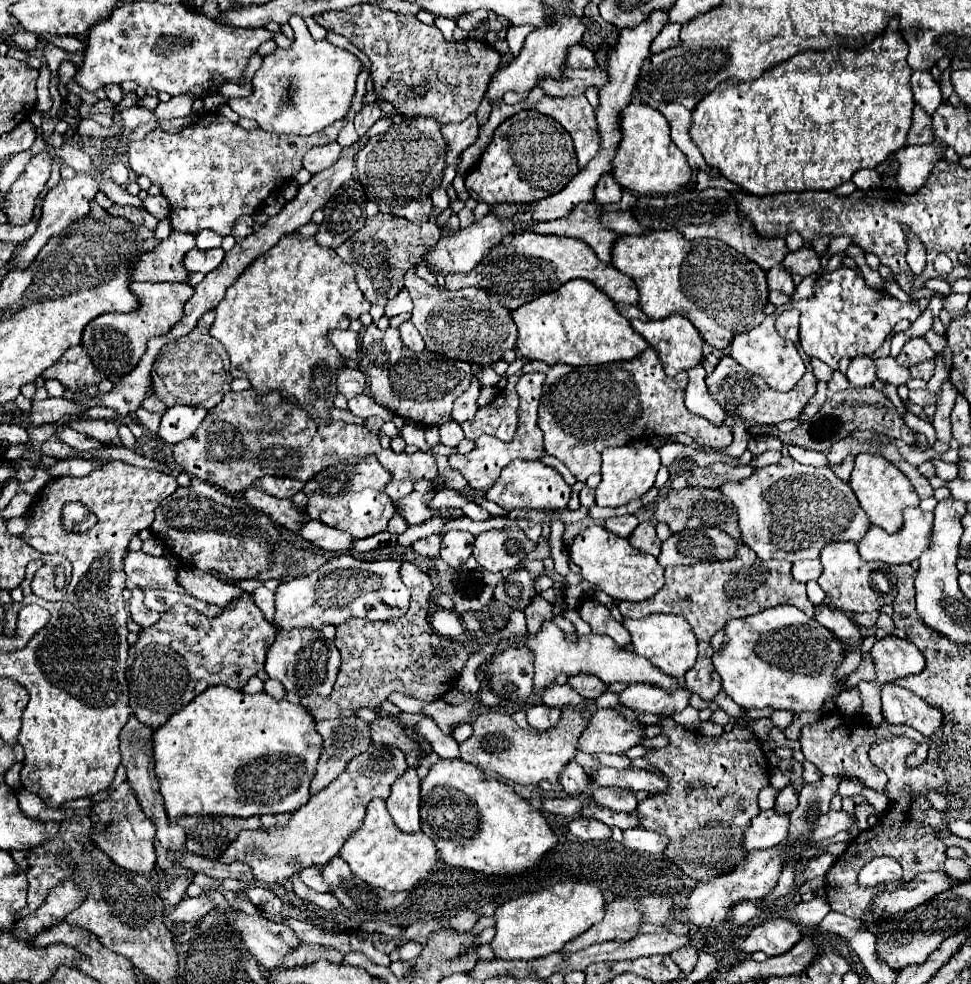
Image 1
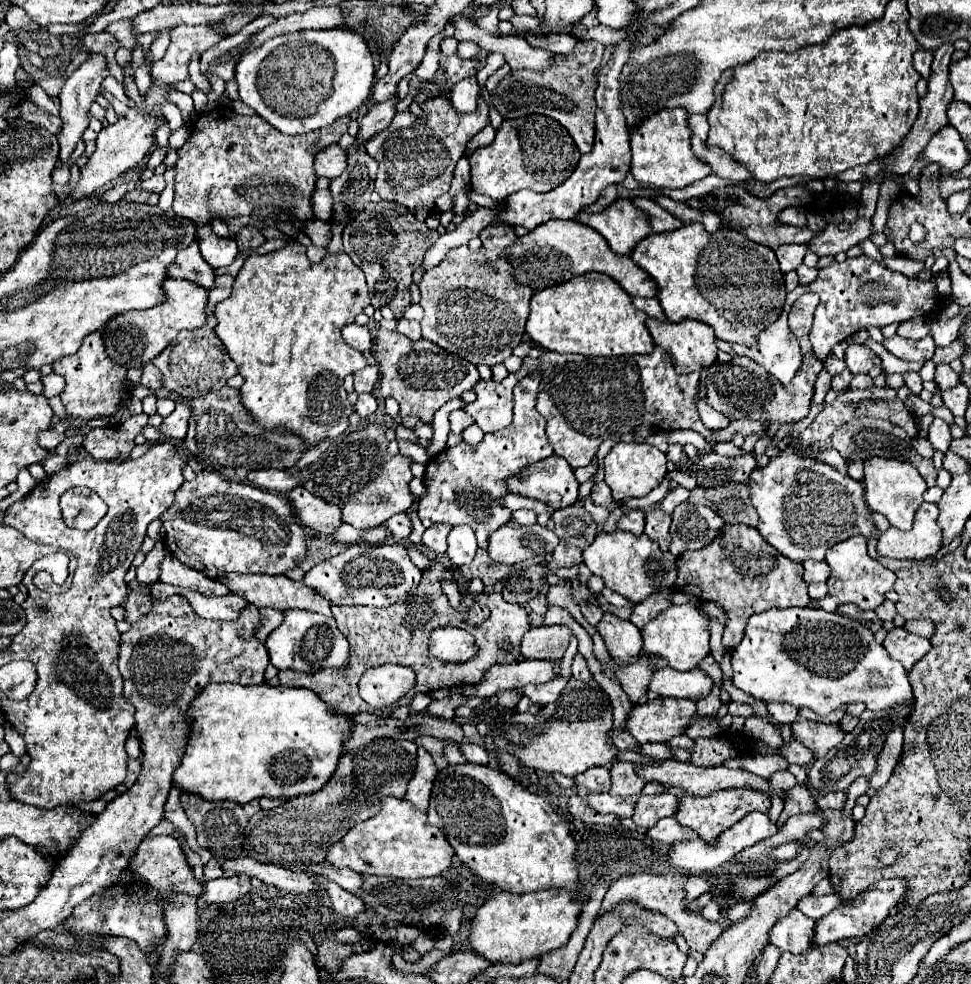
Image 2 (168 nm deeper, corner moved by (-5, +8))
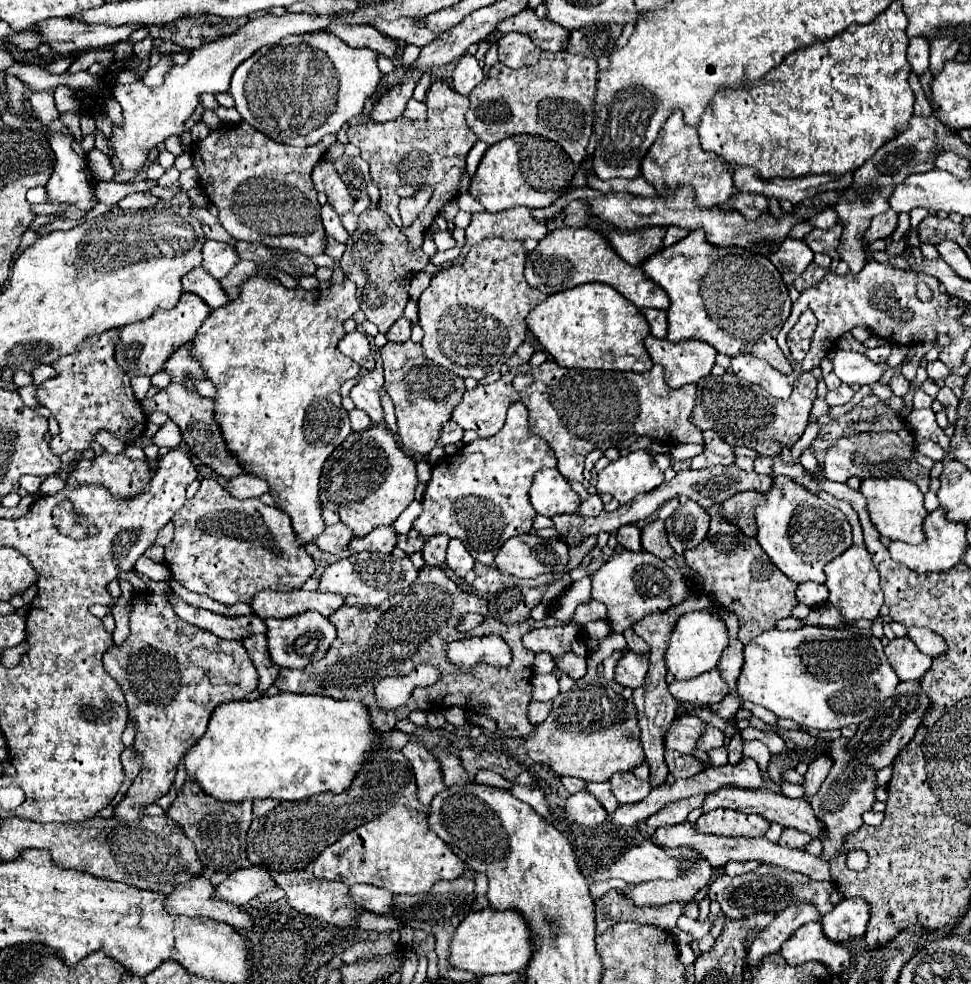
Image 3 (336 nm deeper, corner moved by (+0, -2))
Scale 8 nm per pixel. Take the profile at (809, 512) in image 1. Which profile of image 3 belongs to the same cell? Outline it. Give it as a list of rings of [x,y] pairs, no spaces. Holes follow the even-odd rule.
[[[789,476],[773,478],[773,488],[765,494],[765,502],[755,508],[755,520],[759,546],[771,556],[773,564],[797,584],[807,580],[825,582],[823,566],[853,544],[847,516]]]

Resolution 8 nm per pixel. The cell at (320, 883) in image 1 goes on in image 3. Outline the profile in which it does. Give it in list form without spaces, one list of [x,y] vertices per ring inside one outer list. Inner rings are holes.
[[[353,884],[349,886],[349,894],[357,902],[357,906],[375,914],[385,914],[385,910],[389,910],[393,904],[393,894],[389,890],[381,890],[369,884]]]

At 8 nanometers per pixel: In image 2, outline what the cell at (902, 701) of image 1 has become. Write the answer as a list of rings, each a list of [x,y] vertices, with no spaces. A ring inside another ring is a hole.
[[[786,608],[754,614],[748,620],[742,642],[732,650],[732,670],[734,686],[754,698],[764,702],[788,702],[796,708],[810,708],[820,716],[852,702],[862,702],[868,710],[886,710],[896,704],[912,704],[914,700],[912,686],[902,664],[888,656],[866,624],[820,608]]]

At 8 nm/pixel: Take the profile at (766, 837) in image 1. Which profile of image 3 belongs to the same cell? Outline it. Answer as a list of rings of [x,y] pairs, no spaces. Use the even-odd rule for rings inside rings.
[[[643,842],[627,850],[609,870],[593,872],[593,880],[621,878],[629,884],[649,882],[649,880],[675,880],[691,870],[687,860],[677,860],[667,856],[667,852],[653,842]]]

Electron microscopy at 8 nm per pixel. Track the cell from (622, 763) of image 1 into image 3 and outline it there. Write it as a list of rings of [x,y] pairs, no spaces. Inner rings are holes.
[[[665,750],[665,762],[669,766],[669,772],[675,778],[689,778],[693,774],[699,774],[703,770],[703,764],[699,760],[695,760],[693,756],[685,756],[681,752],[669,752]]]

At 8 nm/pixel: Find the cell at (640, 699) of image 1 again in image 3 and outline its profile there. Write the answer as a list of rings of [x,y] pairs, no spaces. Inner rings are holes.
[[[717,668],[691,680],[673,680],[671,684],[667,684],[667,688],[675,700],[691,702],[697,706],[721,702],[727,694],[727,684],[721,680]]]

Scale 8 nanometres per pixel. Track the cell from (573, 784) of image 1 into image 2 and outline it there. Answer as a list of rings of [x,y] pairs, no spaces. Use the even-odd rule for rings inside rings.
[[[590,768],[582,774],[576,776],[576,784],[586,790],[586,792],[592,792],[592,794],[598,794],[598,792],[608,792],[610,790],[610,770],[608,768]]]

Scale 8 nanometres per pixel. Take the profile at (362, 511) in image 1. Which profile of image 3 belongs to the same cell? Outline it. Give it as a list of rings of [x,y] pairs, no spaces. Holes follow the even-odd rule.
[[[371,426],[365,432],[353,432],[323,466],[319,500],[325,508],[337,512],[357,538],[367,536],[377,526],[391,526],[411,504],[417,486],[415,462],[395,442],[385,426]]]

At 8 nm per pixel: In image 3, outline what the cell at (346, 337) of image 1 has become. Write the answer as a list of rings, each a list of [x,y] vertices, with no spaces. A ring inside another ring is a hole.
[[[355,330],[351,334],[345,334],[345,338],[339,342],[339,350],[341,350],[341,354],[345,354],[351,360],[359,362],[363,368],[367,368],[367,370],[375,368],[375,360],[371,356],[369,340],[367,340],[367,336],[363,332]]]

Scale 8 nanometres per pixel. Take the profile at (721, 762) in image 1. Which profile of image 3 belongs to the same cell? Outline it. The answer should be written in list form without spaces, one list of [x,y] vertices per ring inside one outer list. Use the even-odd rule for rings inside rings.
[[[713,810],[701,814],[695,822],[699,832],[719,836],[765,836],[769,822],[757,814],[741,814],[735,810]]]

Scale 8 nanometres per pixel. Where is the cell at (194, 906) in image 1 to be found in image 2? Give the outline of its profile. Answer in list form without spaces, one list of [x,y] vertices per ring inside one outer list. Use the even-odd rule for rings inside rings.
[[[234,874],[230,878],[222,876],[216,880],[206,882],[206,892],[202,900],[206,904],[220,904],[220,902],[234,902],[236,898],[250,892],[250,876],[246,874]]]

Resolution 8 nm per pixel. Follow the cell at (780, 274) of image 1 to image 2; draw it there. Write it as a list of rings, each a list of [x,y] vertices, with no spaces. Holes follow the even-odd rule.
[[[782,244],[782,246],[778,246],[776,256],[780,262],[780,270],[784,274],[790,270],[796,270],[802,264],[806,252],[808,252],[808,244]]]

